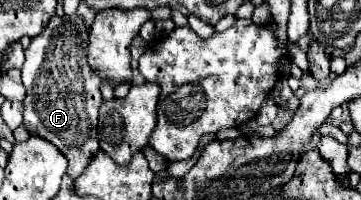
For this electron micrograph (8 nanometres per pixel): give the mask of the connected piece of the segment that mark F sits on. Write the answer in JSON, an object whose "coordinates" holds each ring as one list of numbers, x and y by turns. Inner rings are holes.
{"coordinates":[[55,16,47,24,45,32,31,40,25,50,27,60,21,68,23,84,27,88,23,100,23,126,29,134,45,138,63,152,69,160,67,174,71,178,79,178,99,152,97,110,103,98,99,92,101,80,87,64,87,38,89,32,79,16],[59,60,65,60,65,68,59,68]]}

